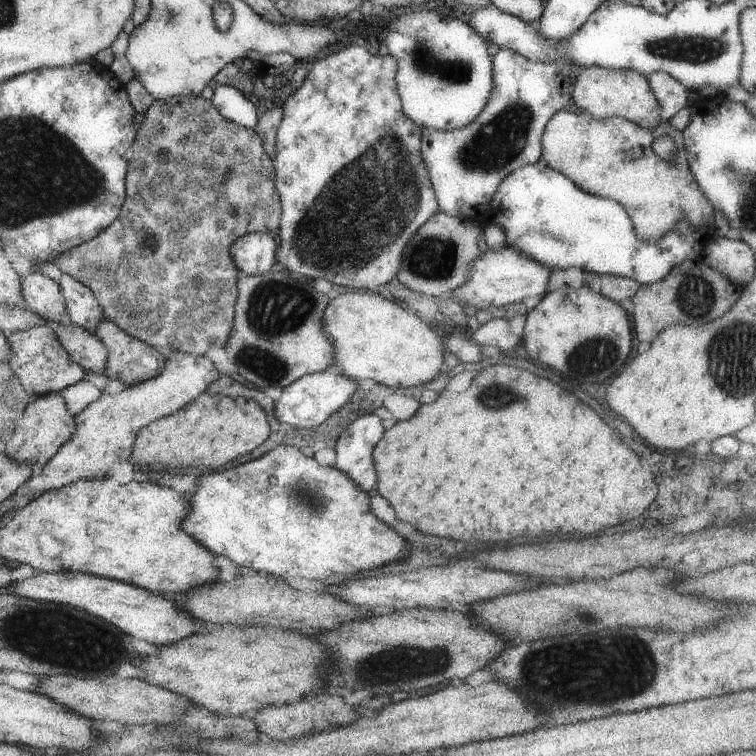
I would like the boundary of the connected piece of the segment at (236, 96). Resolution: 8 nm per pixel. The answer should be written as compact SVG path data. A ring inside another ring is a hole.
M228 84L212 89L211 104L228 121L253 129L257 122L254 99Z

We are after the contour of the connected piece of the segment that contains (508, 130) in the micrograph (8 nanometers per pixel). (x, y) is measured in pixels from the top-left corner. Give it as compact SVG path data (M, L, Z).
M499 49L492 56L492 87L481 112L464 127L452 131L420 129L420 151L438 204L438 210L456 217L482 222L497 185L510 172L533 165L541 156L541 137L545 123L559 110L571 106L570 92L575 67L567 59L532 61L518 52Z

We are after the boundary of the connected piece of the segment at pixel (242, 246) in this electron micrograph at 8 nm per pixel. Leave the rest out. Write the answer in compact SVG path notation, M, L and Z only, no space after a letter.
M273 232L247 233L237 237L229 245L230 258L242 275L266 273L276 262Z

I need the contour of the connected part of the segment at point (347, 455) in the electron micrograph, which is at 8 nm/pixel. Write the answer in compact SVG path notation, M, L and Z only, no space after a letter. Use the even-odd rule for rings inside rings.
M373 413L358 416L337 437L334 467L345 473L363 492L376 483L372 450L384 433L381 420Z

